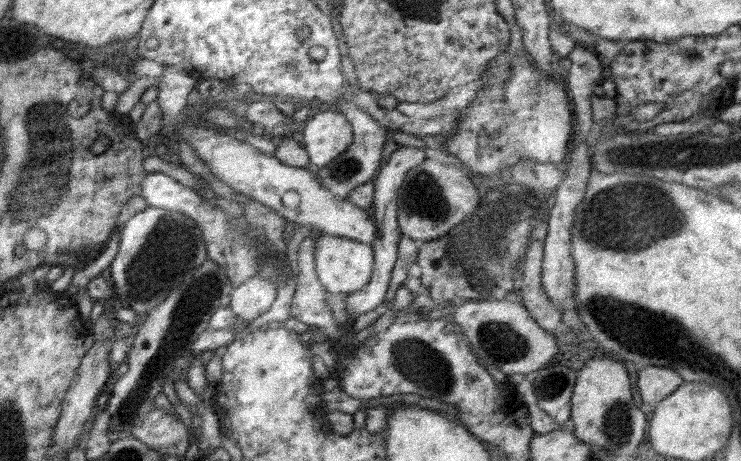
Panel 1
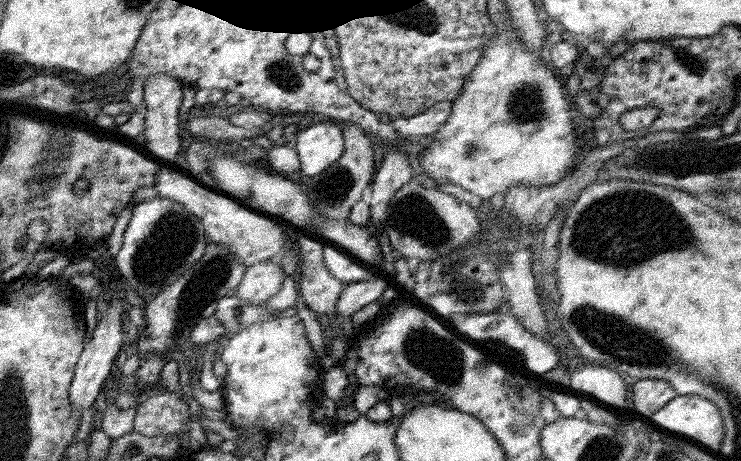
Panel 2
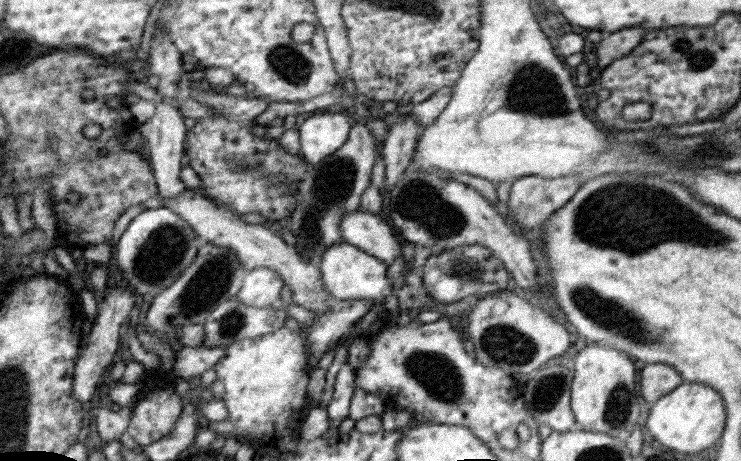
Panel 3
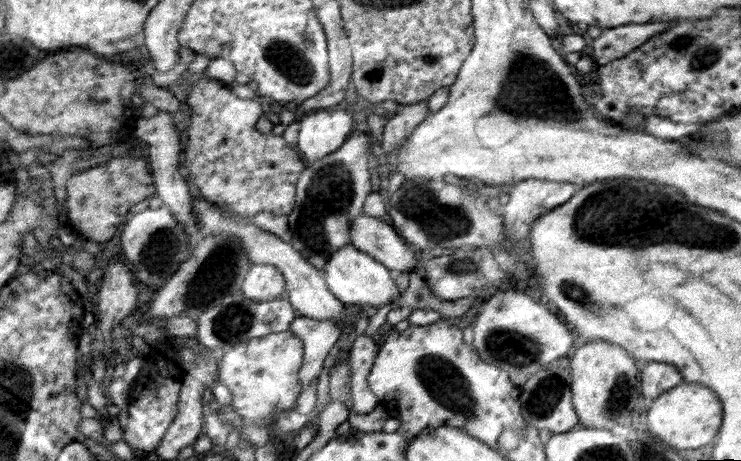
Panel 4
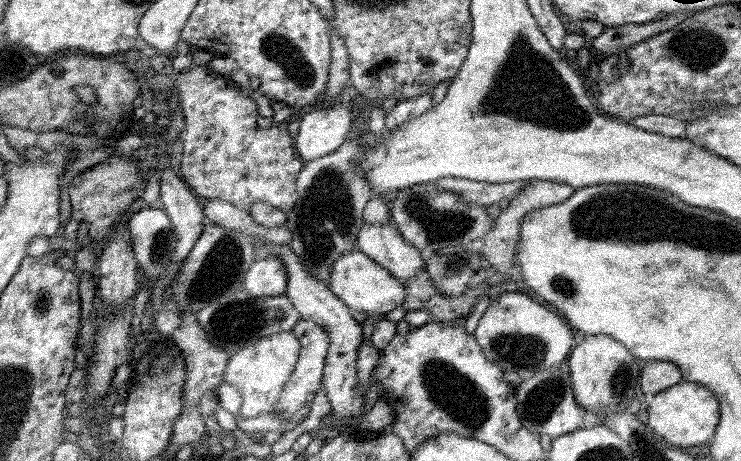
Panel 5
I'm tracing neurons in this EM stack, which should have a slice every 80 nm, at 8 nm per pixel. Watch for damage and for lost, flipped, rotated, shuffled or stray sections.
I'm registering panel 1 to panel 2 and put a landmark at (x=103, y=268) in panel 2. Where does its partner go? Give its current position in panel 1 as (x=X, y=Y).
(x=100, y=274)

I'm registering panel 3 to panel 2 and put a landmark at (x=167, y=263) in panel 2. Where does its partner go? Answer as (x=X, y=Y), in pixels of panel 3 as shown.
(x=164, y=270)

